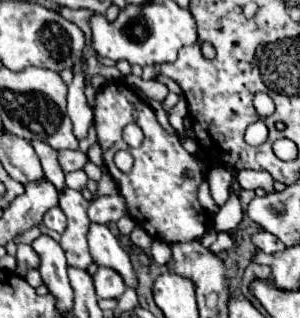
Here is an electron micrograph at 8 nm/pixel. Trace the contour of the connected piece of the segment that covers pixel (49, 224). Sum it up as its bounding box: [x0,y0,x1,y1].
[42,206,66,232]

